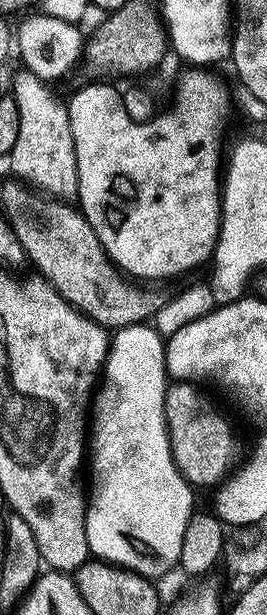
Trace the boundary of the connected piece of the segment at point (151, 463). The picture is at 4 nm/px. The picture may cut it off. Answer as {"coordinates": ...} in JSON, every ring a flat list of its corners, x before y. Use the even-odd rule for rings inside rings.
{"coordinates":[[153,326,121,328,113,336,104,382,92,403,94,492,89,492,86,508,90,553,95,560,121,567,123,571,135,571,151,581,159,581,181,564,184,533,188,533,188,521,196,513,195,488,180,473,170,448,166,424,166,344,167,340]]}

